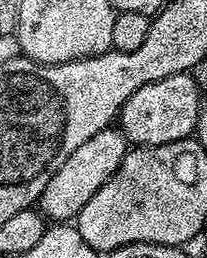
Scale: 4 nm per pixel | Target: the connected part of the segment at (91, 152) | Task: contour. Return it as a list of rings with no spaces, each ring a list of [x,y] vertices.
[[[115,126],[94,133],[94,137],[90,137],[90,141],[78,145],[78,149],[74,149],[74,153],[70,153],[70,157],[66,157],[66,161],[62,161],[62,169],[58,169],[58,173],[54,173],[54,177],[50,177],[46,189],[40,194],[38,200],[40,214],[44,216],[45,220],[56,225],[75,220],[86,205],[86,201],[90,201],[90,197],[94,197],[94,193],[98,193],[98,189],[102,189],[104,182],[119,169],[124,160],[124,154],[129,149],[130,144],[125,139],[123,131]]]

